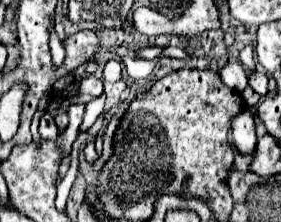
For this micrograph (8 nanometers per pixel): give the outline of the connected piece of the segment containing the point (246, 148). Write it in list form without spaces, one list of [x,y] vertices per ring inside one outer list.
[[[250,108],[242,110],[238,116],[232,118],[232,136],[234,146],[240,154],[250,156],[256,148],[256,126],[254,126],[254,112]]]

